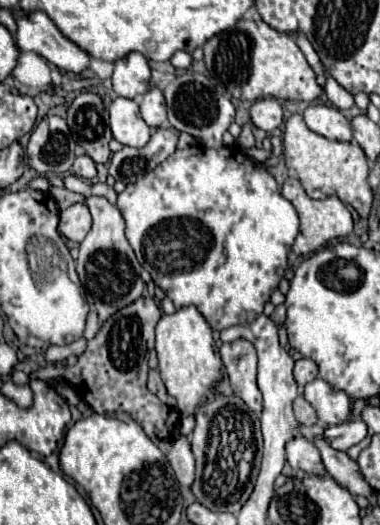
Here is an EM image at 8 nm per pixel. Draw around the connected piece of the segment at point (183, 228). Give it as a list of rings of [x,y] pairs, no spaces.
[[[195,144],[195,146],[189,146],[185,150],[175,150],[155,170],[151,170],[143,178],[139,178],[139,182],[127,184],[127,188],[117,198],[117,208],[121,210],[121,214],[125,218],[125,236],[127,236],[129,244],[133,246],[139,264],[151,274],[153,282],[173,300],[175,308],[183,308],[183,306],[191,306],[193,304],[207,318],[207,322],[215,330],[223,330],[223,328],[233,326],[233,324],[247,324],[247,322],[251,322],[251,318],[255,318],[255,316],[259,316],[263,312],[265,302],[269,300],[271,292],[277,288],[279,280],[285,274],[287,256],[289,256],[291,244],[293,244],[293,240],[295,240],[295,236],[299,232],[297,212],[295,212],[293,204],[281,196],[281,190],[279,190],[275,178],[267,172],[267,168],[261,166],[251,156],[247,156],[243,150],[225,148],[225,146],[219,148],[219,150],[213,150],[213,148],[205,148],[205,146],[197,146]]]

